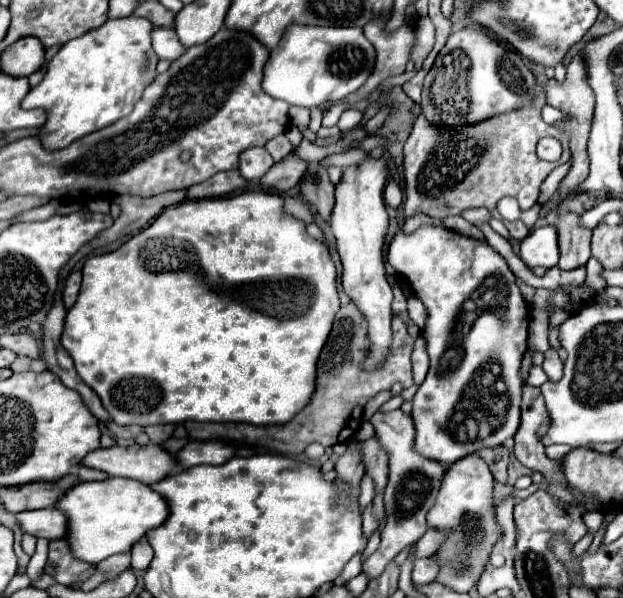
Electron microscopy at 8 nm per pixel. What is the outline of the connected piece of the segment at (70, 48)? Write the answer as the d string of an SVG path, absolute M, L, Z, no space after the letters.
M127 16L127 18L109 18L103 26L99 26L99 28L95 28L95 30L91 30L91 32L87 32L87 34L83 34L83 36L79 36L79 38L75 38L75 40L69 40L67 44L63 44L61 46L61 50L53 56L53 60L49 62L49 66L47 66L47 74L45 74L45 78L41 80L41 84L37 84L35 88L31 88L31 92L25 96L25 100L23 100L23 108L45 108L47 110L47 122L45 122L45 126L43 126L43 130L41 130L41 134L39 134L39 138L43 140L43 146L47 148L47 150L59 150L59 148L67 148L71 142L75 142L75 140L79 140L79 138L83 138L83 136L87 136L89 132L95 132L95 130L99 130L99 128L105 128L105 126L109 126L109 124L113 124L113 122L117 122L119 118L123 118L123 116L127 116L127 114L131 114L131 110L133 110L133 106L135 106L135 102L141 98L141 94L143 94L143 90L153 82L153 78L155 78L155 66L157 66L157 54L155 54L155 50L151 48L151 30L153 30L153 24L147 20L147 18L139 18L139 16Z

